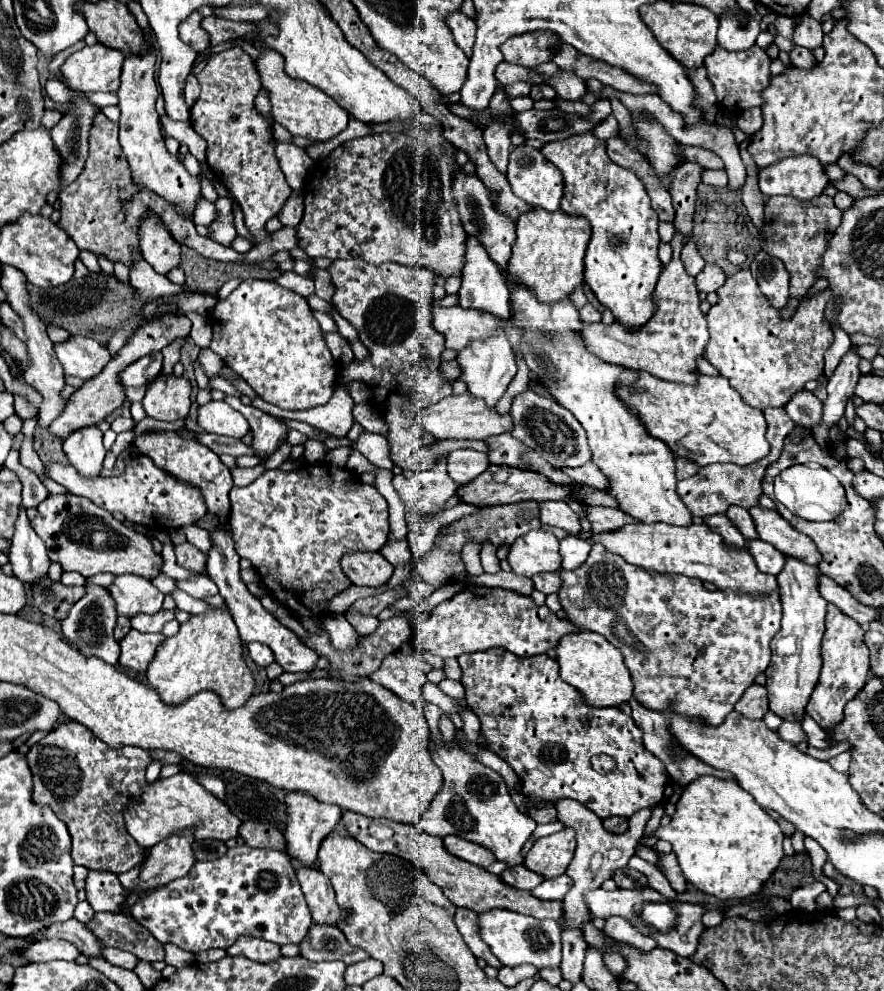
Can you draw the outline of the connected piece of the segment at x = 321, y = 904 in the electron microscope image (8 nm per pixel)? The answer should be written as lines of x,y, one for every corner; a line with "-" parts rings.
298,867
296,877
300,881
306,903
312,911
314,923
336,923
346,915
334,899
334,889
330,885
330,879
322,871
312,867

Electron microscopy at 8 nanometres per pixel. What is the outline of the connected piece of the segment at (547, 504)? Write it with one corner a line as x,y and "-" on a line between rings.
542,501
540,503
540,521
546,525
562,527
570,533
580,531
578,515
564,501

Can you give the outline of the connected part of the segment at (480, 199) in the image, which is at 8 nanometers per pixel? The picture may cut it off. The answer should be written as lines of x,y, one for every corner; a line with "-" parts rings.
460,167
456,169
456,177
454,177
454,199
458,201
458,211
462,217
462,225
466,229
468,235
476,235
482,245
486,245
490,257
494,257
494,261
500,265
500,269
506,271
506,263
510,259
510,251
512,251
512,243
516,239
514,233
514,221
508,219
502,213
496,213
494,207
490,205
492,199
488,195
488,189
482,185
482,181
474,175
466,175

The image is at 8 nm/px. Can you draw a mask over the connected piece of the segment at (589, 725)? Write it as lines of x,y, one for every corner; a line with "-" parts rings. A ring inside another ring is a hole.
490,649
490,651
484,651
484,653
472,653
472,655
460,655
458,657
458,663
462,667
462,685
466,689
466,703
468,707
478,715
480,719
480,735
484,737
484,747
486,749
492,749
496,755
500,755
514,771
516,775
520,777
522,781
522,791
528,795
528,797
534,797
534,799
546,799
546,801
556,801
556,799
562,799
562,797
570,797
570,799
576,799
580,803
586,803
588,809
592,809
600,819
606,819
606,817
612,817
612,815
620,815
620,817
626,817
630,819
636,811
644,809
644,807
654,807
658,805
662,799
664,799
664,789
666,789
666,783
668,783
668,777
666,777
666,767
658,761
658,757
654,757
654,753
650,753
644,745
642,745
642,731
634,725
632,717
630,715
624,715
618,707
610,707
610,709
598,709
598,707
590,707
584,697
578,693
578,689
574,689
572,685
566,685
566,681
560,679
560,673
558,673
558,663
556,659
548,657
548,655
536,655
536,657
518,657
510,651
502,651
502,649
-
594,753
606,753
610,757
614,757
618,761
618,769
612,773
612,775
598,775
594,773
592,765
590,765
590,757

